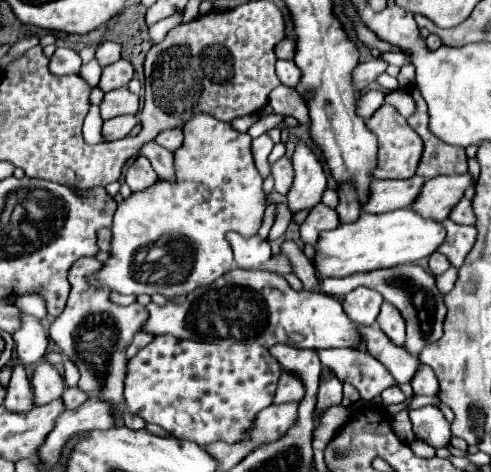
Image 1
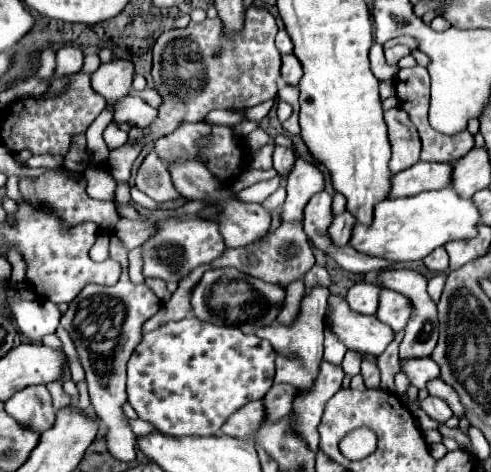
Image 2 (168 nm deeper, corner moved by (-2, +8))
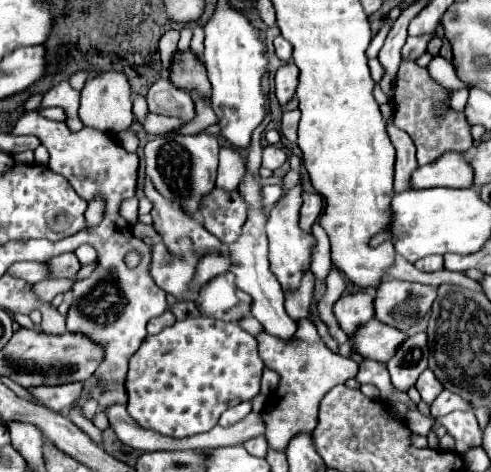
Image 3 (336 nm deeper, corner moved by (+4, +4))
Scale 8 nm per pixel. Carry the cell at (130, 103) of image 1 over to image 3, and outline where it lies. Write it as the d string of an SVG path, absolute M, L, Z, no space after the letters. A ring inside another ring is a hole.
M159 78L147 94L147 104L149 112L153 114L163 114L163 116L179 116L185 122L193 120L195 116L195 106L193 100L187 92L171 84L167 78Z

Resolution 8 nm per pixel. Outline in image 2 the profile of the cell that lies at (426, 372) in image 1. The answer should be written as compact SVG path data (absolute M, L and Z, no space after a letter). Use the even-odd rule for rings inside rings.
M435 378L435 380L431 380L431 384L427 384L427 390L429 390L429 394L431 396L437 396L437 398L441 398L441 400L445 400L447 404L449 404L449 408L453 410L453 414L455 416L463 416L463 404L459 402L459 396L457 396L457 392L449 386L449 384L445 384L441 378Z

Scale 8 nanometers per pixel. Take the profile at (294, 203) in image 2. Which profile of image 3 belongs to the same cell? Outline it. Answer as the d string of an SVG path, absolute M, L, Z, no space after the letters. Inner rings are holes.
M301 186L291 188L271 210L267 222L267 236L269 236L269 260L271 272L279 280L283 292L293 292L299 288L303 274L311 266L311 254L315 248L315 238L311 232L299 228L299 208L301 208Z

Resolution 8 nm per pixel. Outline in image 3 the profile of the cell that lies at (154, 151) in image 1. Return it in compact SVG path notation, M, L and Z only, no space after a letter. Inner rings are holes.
M215 188L209 196L203 198L201 216L205 230L229 246L239 238L241 228L247 220L247 204L237 194L237 190L225 192Z

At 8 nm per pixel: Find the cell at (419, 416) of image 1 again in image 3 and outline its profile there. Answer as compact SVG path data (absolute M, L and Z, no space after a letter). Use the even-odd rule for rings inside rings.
M443 390L443 392L435 398L435 402L431 404L431 414L433 414L435 418L445 416L445 414L449 414L449 412L453 412L453 410L473 410L473 404L469 404L467 400L463 400L461 396L457 396L457 394L449 392L449 390Z

